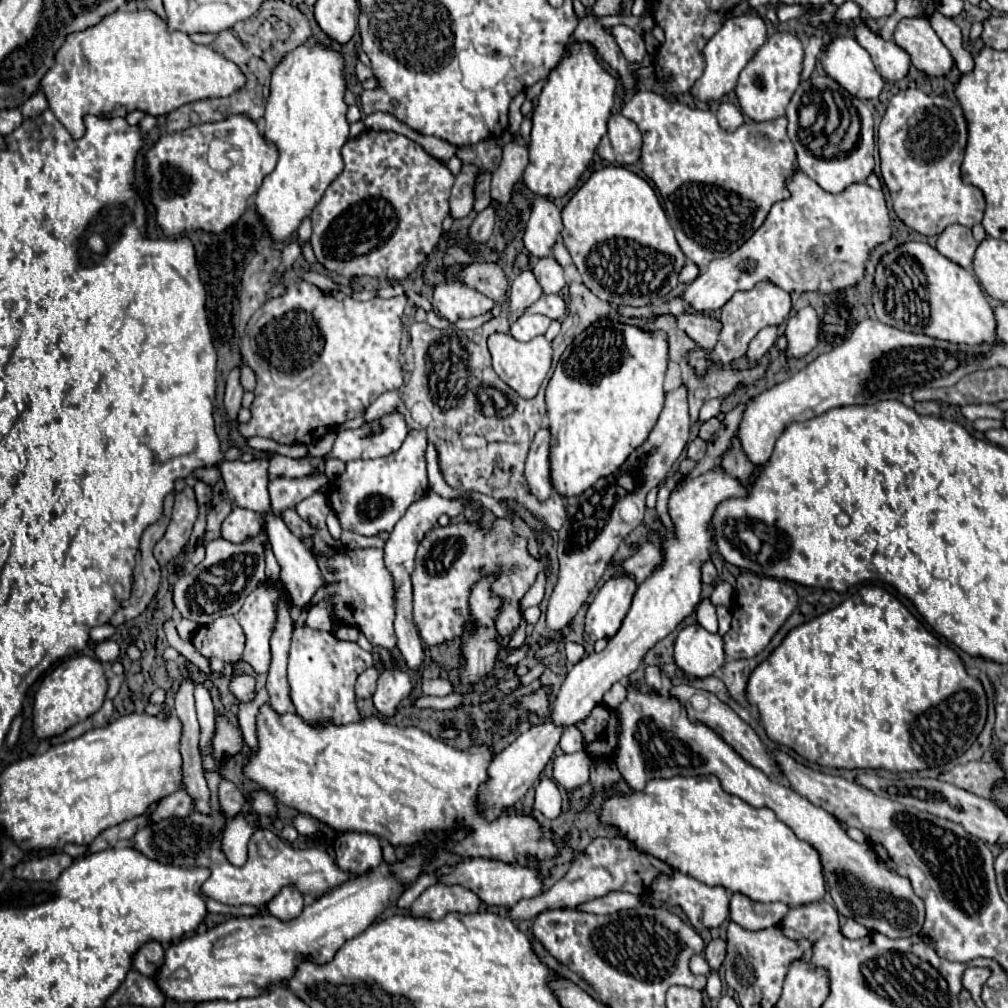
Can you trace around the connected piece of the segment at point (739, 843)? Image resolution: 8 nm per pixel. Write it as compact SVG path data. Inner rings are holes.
M715 775L651 779L643 791L607 797L599 809L599 821L615 827L637 851L757 903L781 901L797 907L825 895L817 851L797 839L771 809L753 809L743 799L725 793Z

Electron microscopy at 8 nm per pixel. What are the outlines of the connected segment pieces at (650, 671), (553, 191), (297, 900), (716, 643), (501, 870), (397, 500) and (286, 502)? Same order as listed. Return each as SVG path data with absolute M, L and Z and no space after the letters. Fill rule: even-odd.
M657 665L645 667L645 683L647 683L649 691L655 691L655 693L661 691L661 671Z
M569 43L569 57L563 57L551 71L549 83L539 95L533 111L529 143L529 165L523 183L543 199L561 199L577 187L579 177L589 167L601 137L607 131L617 81L597 63L597 53L589 43Z
M285 887L267 903L267 911L281 921L295 919L303 911L303 895L295 887Z
M687 625L675 639L675 663L691 677L709 677L725 661L723 639L705 631L701 625Z
M463 859L457 865L453 865L453 869L449 873L441 873L439 875L439 883L443 885L461 885L469 891L473 891L481 903L493 907L513 907L515 903L519 903L521 899L529 899L529 897L537 897L541 893L541 881L537 877L537 871L515 863L515 865L505 865L501 861L491 861L491 859Z
M411 431L409 439L401 445L399 451L381 459L355 459L347 463L347 469L337 477L329 487L329 503L335 515L341 521L343 529L357 533L391 533L397 521L405 515L407 507L421 499L427 489L427 471L425 471L425 447L427 437L421 431Z
M313 473L303 479L273 479L269 481L269 495L271 495L271 507L281 515L287 507L295 507L301 503L301 499L307 499L309 495L317 493L321 487L327 485L325 473Z

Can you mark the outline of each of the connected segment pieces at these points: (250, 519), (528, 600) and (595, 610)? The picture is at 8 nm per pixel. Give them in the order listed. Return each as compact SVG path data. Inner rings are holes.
M233 507L229 517L221 525L221 537L231 543L245 543L263 531L263 521L257 513L241 507Z
M541 571L533 583L533 587L523 595L523 599L519 601L519 609L525 611L527 607L533 607L533 605L539 605L541 599L543 599L543 589L545 589L545 571Z
M613 577L609 579L597 593L597 599L589 605L585 617L585 633L591 639L611 639L629 607L635 593L635 583L629 577Z

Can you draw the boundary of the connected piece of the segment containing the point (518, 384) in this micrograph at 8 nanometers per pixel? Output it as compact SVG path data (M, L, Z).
M495 333L489 337L489 351L493 355L493 369L513 391L517 391L523 399L533 399L551 369L551 343L545 337L537 337L529 343L521 343L511 335Z

